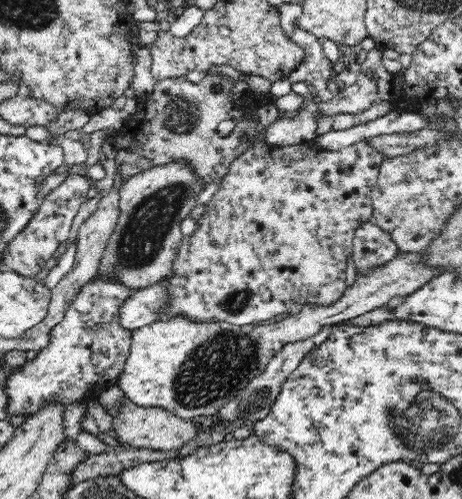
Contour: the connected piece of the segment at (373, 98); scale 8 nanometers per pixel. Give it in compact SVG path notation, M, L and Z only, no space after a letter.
M360 69L357 76L358 79L354 85L339 90L327 105L318 104L317 111L320 111L320 115L316 113L317 123L322 120L322 114L331 118L337 113L362 113L362 111L374 107L377 101L377 77L375 77L375 73L365 73L364 70Z

